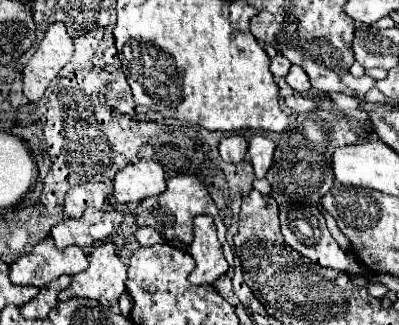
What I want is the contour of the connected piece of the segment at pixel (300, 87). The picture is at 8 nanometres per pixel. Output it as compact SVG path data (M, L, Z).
M292 65L290 73L288 73L288 77L286 77L286 83L288 83L294 91L298 91L298 93L304 93L304 91L310 89L308 75L306 75L304 69L300 69L298 65Z

